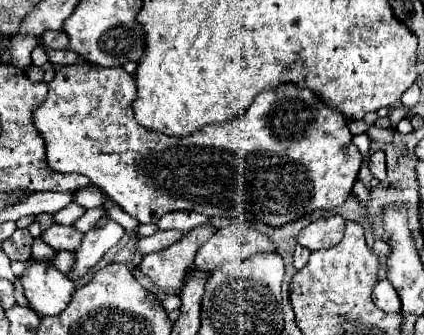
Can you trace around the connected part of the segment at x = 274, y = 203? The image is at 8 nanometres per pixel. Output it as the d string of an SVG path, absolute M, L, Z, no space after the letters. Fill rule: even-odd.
M77 61L75 65L67 65L63 67L53 81L49 83L49 95L43 101L43 105L39 109L35 109L35 117L33 123L37 127L37 131L43 135L45 139L45 147L47 147L47 163L51 165L51 169L59 171L59 173L81 173L85 177L89 177L91 185L99 187L103 193L107 193L107 197L111 201L115 201L123 211L127 211L131 217L135 217L139 223L157 223L161 219L161 215L171 213L171 211L197 211L203 213L207 217L239 217L239 219L247 219L247 221L259 221L259 223L267 223L271 227L281 227L285 223L297 221L307 213L313 213L317 209L325 209L331 211L335 207L341 207L345 203L345 199L351 195L351 187L353 181L357 179L359 167L361 167L361 153L357 151L357 147L353 145L353 135L347 127L345 117L331 109L329 105L325 105L317 93L313 93L311 89L301 89L297 85L291 83L281 83L275 89L265 89L261 91L251 107L247 109L247 113L233 117L231 121L227 121L225 125L205 125L203 129L187 135L187 137L167 137L165 133L155 133L155 131L147 131L143 129L143 125L139 125L135 121L135 113L131 109L133 99L137 97L137 85L135 79L123 69L123 67L93 67L89 63Z

